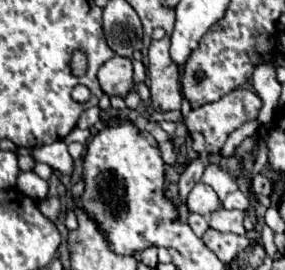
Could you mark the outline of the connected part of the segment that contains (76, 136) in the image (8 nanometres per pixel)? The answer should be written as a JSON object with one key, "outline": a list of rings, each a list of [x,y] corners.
{"outline":[[[74,128],[67,137],[65,137],[64,142],[68,145],[72,142],[80,142],[85,144],[90,137],[91,133],[88,129],[82,130],[79,128]]]}

